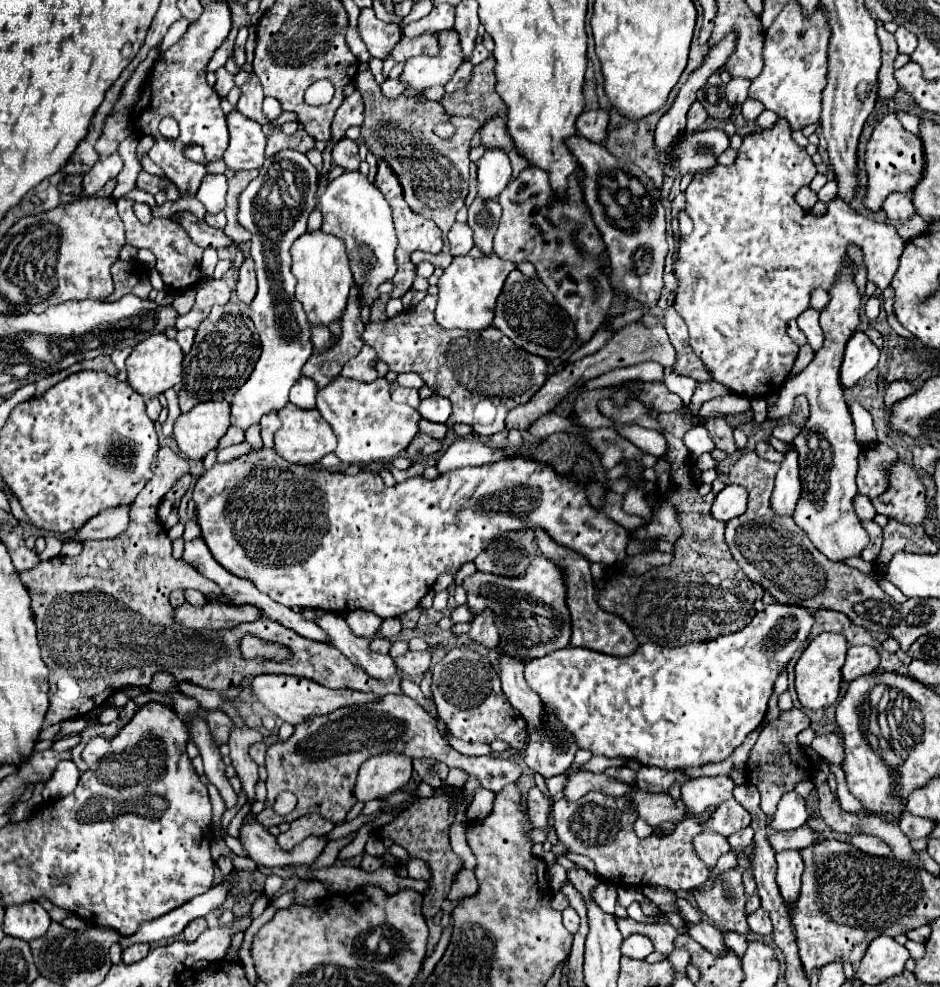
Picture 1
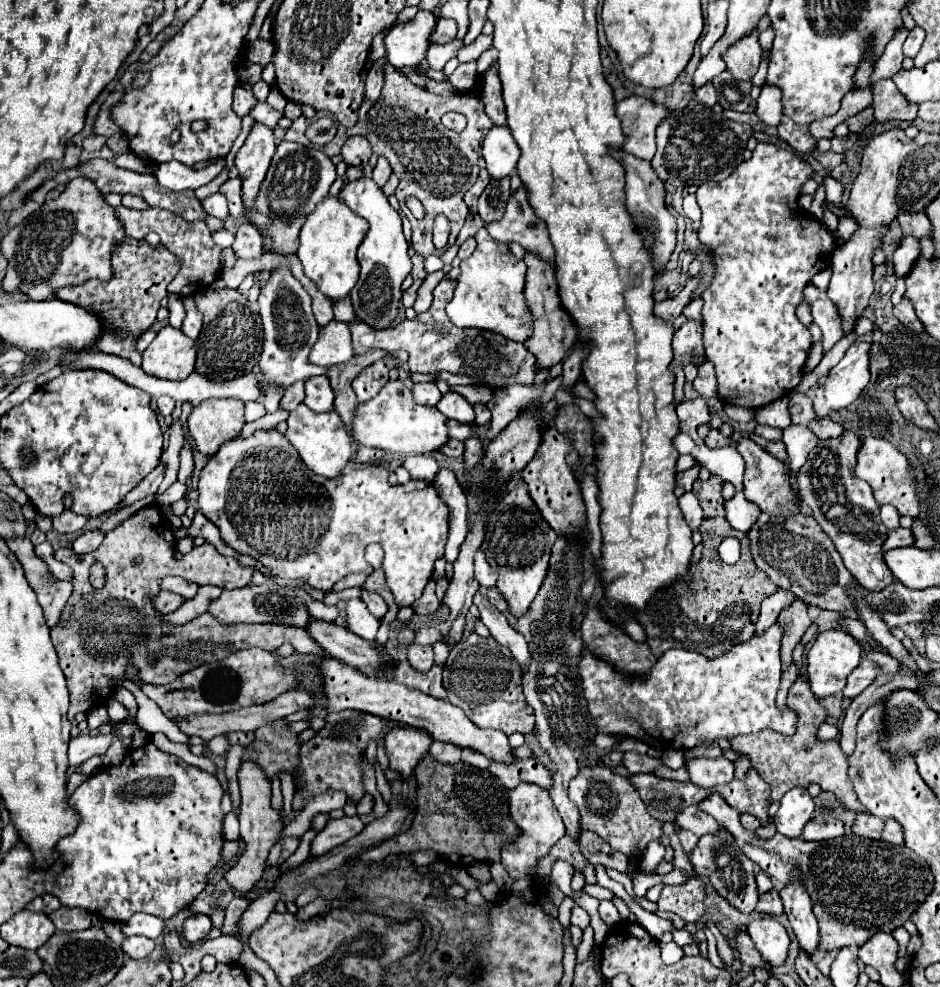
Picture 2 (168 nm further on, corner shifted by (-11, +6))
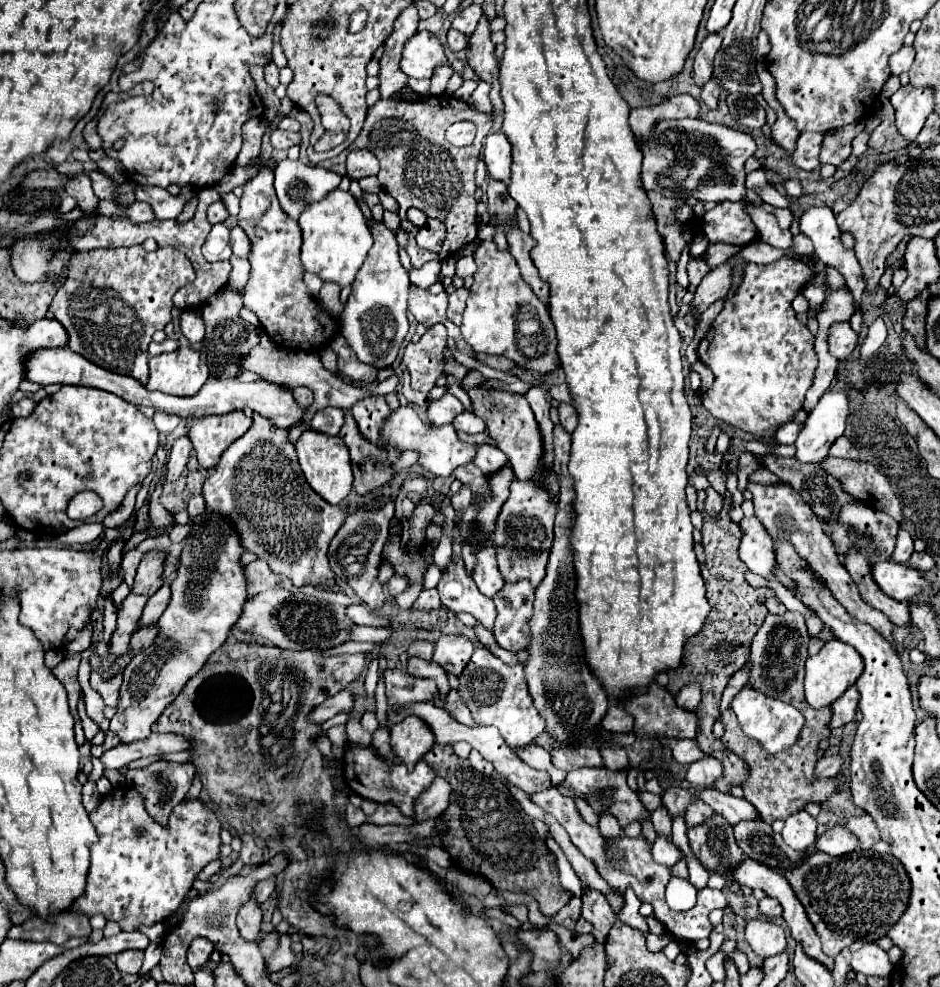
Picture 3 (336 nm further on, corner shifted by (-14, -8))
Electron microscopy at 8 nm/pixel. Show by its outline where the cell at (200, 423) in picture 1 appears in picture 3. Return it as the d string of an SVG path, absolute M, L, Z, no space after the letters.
M230 412L222 416L204 416L196 420L190 428L190 438L194 444L196 460L202 468L212 470L222 452L248 428L252 426L252 420L244 412Z

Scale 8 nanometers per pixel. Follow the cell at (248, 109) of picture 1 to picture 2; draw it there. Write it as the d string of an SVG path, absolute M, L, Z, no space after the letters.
M257 102L257 104L251 108L251 116L253 116L257 122L261 122L261 124L265 124L265 126L269 126L269 128L277 128L277 122L279 122L279 118L281 118L281 114L279 114L277 110L273 110L267 102Z

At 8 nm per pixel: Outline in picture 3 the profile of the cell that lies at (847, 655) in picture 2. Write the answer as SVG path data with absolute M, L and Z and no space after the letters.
M838 640L826 642L818 650L818 654L814 654L806 660L806 676L804 676L806 702L812 708L830 706L838 696L842 696L846 692L846 688L854 686L858 674L862 674L862 656L852 646L846 646L844 642L838 642Z

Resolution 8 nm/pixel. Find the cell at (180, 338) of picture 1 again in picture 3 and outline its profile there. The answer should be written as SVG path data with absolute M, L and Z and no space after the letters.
M184 310L180 314L180 330L190 344L198 344L204 338L204 322L196 312Z

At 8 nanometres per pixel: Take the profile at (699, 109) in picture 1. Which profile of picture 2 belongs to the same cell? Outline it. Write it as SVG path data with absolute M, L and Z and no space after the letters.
M705 84L703 88L697 90L697 100L707 106L707 108L713 108L717 104L717 92L713 88L713 84Z

